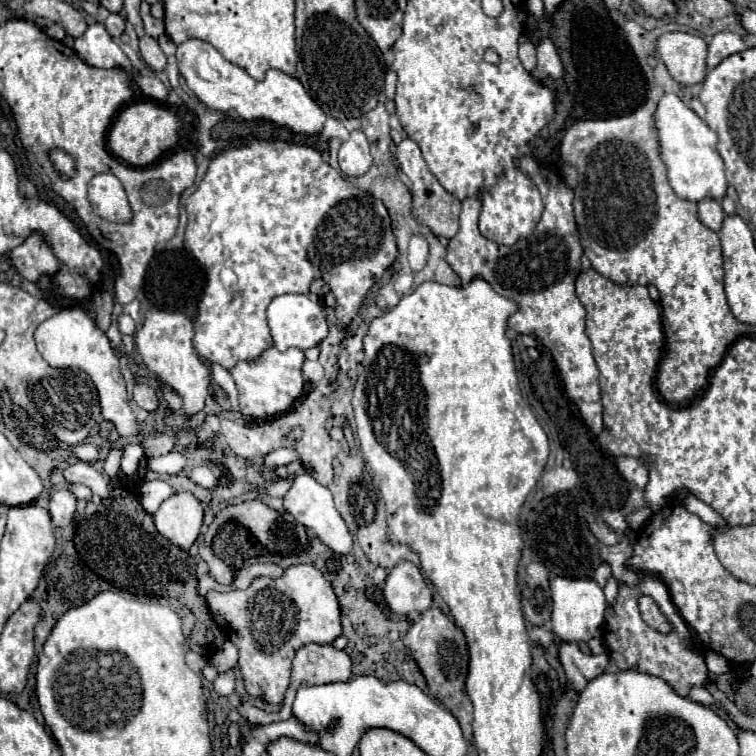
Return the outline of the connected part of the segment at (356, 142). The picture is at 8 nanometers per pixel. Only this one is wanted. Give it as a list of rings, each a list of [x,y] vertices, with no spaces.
[[[361,130],[351,132],[339,148],[339,166],[347,176],[361,176],[371,166],[373,156],[369,152],[369,142]]]

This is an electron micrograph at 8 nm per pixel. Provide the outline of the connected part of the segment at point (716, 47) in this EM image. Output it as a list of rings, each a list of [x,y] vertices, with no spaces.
[[[719,32],[713,38],[709,38],[709,48],[707,48],[707,70],[713,70],[721,60],[727,56],[745,50],[745,42],[739,34],[733,32]]]

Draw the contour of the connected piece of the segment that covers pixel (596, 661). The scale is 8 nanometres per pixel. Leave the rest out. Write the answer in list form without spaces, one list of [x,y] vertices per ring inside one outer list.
[[[559,642],[559,660],[565,668],[567,680],[577,688],[583,690],[587,680],[601,674],[609,662],[607,654],[601,656],[585,656],[575,642]]]

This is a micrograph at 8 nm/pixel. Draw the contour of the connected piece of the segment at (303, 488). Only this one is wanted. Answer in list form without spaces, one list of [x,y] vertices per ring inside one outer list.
[[[303,472],[303,474],[297,474],[291,478],[291,488],[283,496],[283,506],[299,524],[303,524],[311,532],[315,532],[315,536],[319,536],[323,540],[323,544],[329,546],[333,552],[349,554],[349,550],[353,546],[353,536],[351,536],[345,520],[341,518],[341,514],[337,512],[329,488],[321,486],[309,472]]]

